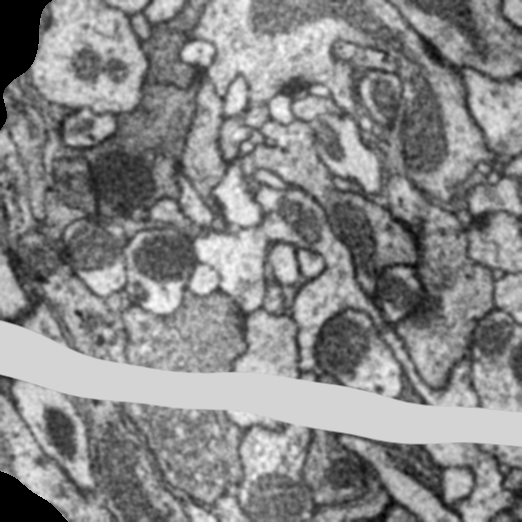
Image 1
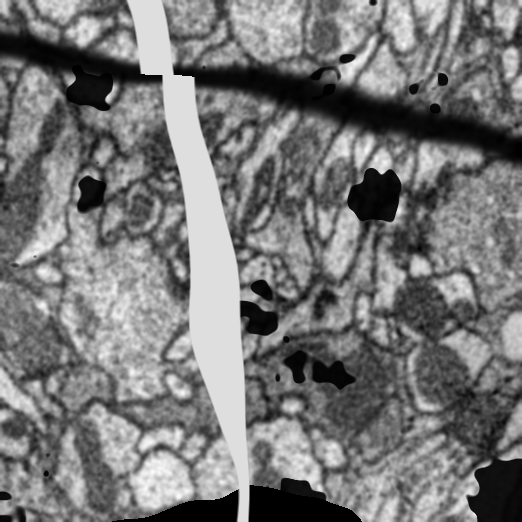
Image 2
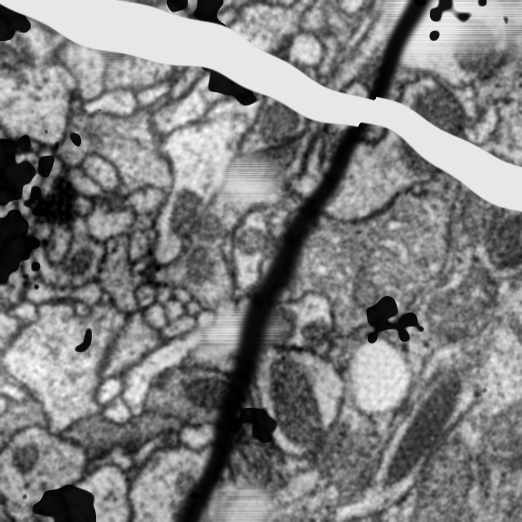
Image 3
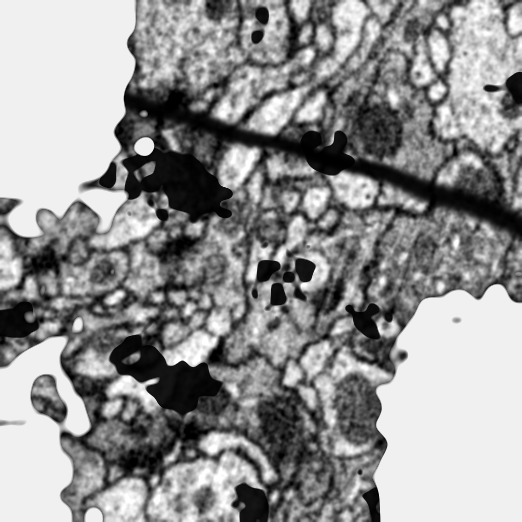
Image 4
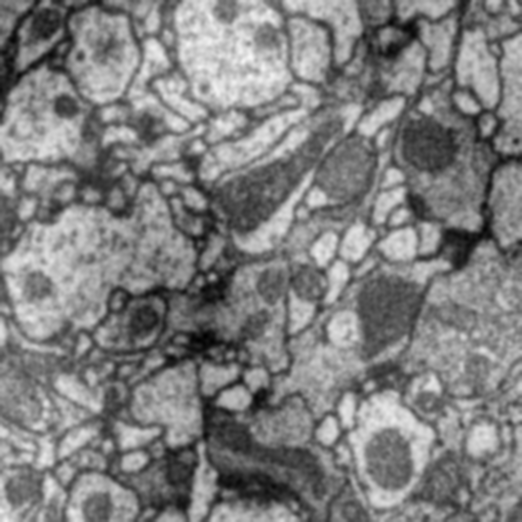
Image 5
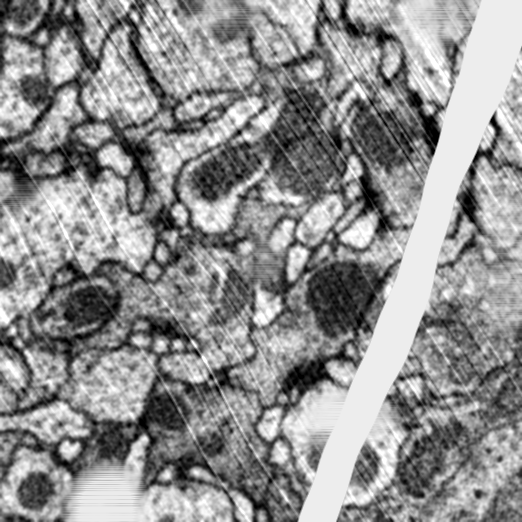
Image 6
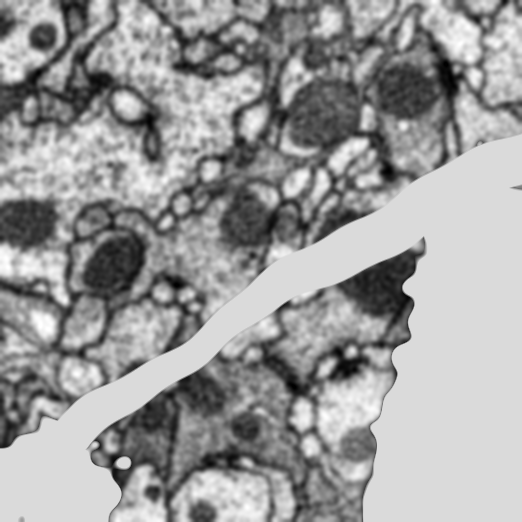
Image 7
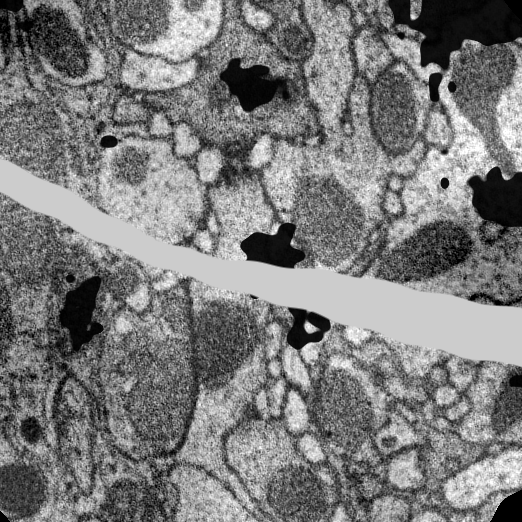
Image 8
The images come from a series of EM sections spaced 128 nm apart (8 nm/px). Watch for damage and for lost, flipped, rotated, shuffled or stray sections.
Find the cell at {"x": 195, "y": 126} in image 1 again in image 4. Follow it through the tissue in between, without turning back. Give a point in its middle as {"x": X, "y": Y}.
{"x": 324, "y": 281}

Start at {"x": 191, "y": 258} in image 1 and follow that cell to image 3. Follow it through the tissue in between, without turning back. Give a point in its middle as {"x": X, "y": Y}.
{"x": 309, "y": 324}

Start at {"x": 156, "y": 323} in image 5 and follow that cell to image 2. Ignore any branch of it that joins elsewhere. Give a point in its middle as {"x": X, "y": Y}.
{"x": 144, "y": 211}

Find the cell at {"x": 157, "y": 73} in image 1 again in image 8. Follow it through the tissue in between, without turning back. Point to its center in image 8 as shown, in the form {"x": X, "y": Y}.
{"x": 289, "y": 35}

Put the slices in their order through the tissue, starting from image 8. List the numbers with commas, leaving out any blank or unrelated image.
8, 7, 6, 5, 4, 3, 2, 1

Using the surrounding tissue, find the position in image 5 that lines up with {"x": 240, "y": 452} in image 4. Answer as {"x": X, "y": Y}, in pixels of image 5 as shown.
{"x": 276, "y": 499}

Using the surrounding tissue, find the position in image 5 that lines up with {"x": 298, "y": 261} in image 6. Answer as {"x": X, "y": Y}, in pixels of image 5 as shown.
{"x": 342, "y": 266}

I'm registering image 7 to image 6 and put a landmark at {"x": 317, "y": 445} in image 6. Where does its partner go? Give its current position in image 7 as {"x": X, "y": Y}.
{"x": 353, "y": 439}

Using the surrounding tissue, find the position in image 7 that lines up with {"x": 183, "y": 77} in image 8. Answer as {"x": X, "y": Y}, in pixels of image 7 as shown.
{"x": 258, "y": 461}

